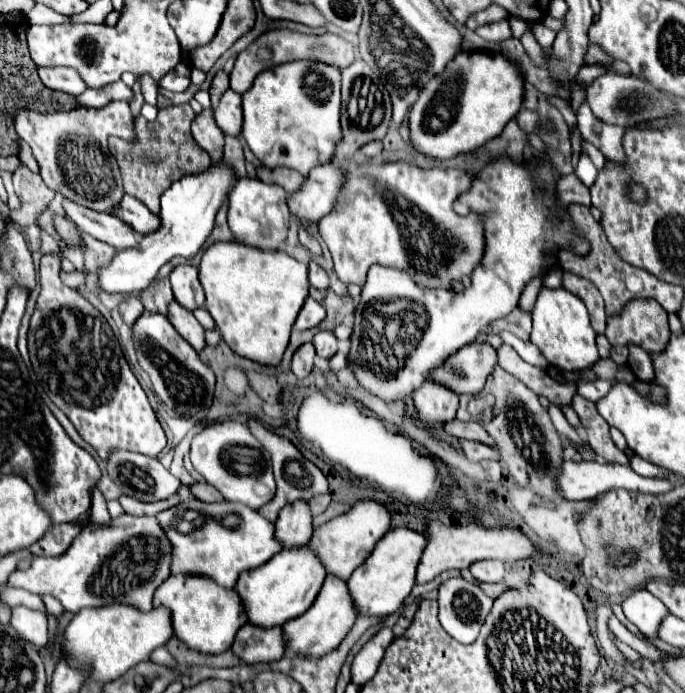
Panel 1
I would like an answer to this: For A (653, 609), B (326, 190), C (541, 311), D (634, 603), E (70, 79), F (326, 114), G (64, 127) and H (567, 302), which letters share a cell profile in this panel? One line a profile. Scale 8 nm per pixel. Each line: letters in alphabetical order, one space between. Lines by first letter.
A D
B
C H
E
F
G

